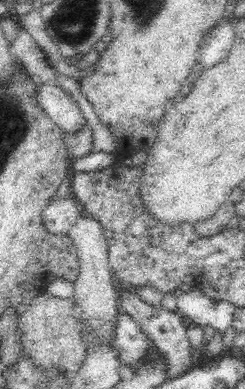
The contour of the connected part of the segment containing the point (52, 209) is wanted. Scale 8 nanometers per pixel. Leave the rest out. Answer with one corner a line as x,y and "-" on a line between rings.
73,195
53,200
43,209
43,224
54,235
68,235
69,231
78,223
79,216
83,212
83,204
75,200

